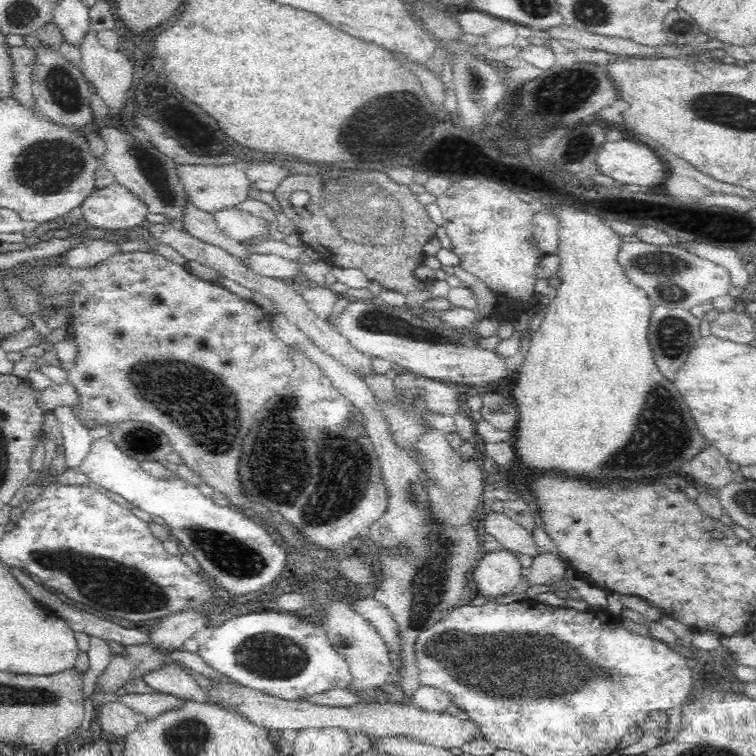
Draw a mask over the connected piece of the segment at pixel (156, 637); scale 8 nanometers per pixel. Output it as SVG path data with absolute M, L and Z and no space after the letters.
M203 610L178 611L162 617L158 628L149 635L155 646L176 650L183 648L184 641L205 626L208 626L208 614Z

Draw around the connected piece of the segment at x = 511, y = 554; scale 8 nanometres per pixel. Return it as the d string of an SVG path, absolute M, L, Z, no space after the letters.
M499 548L485 552L471 569L471 584L480 595L508 594L520 582L522 564L513 550Z

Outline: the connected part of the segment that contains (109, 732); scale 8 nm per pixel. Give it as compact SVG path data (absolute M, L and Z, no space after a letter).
M104 702L101 706L96 706L96 725L106 736L125 737L132 730L136 730L141 720L124 702Z

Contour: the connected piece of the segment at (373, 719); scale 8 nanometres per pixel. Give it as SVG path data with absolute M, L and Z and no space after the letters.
M216 684L219 688L212 694L213 697L229 702L234 710L244 714L256 726L262 726L269 731L306 728L306 726L345 726L351 736L360 731L378 739L403 734L422 739L426 744L458 750L462 744L468 743L473 737L480 737L484 730L484 726L481 726L480 722L474 722L473 718L469 717L463 720L452 716L448 711L426 710L414 702L405 704L386 701L383 704L382 702L360 703L359 701L354 706L331 707L313 705L294 698L281 699L259 692L258 689L235 688L235 686Z

